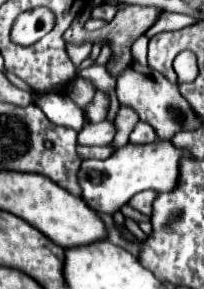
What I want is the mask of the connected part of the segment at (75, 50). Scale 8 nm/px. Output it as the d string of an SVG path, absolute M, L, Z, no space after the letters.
M85 42L81 45L74 45L70 43L66 45L66 50L69 58L71 59L75 67L79 67L82 61L84 61L85 58L88 58L91 48L92 44L90 42Z

